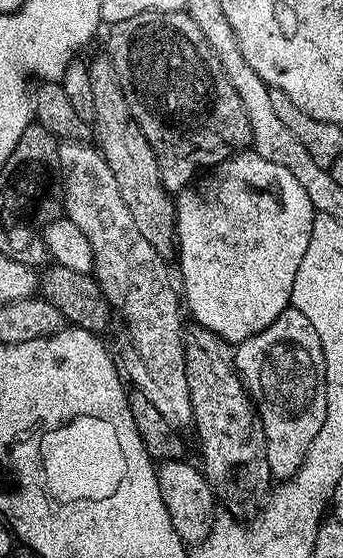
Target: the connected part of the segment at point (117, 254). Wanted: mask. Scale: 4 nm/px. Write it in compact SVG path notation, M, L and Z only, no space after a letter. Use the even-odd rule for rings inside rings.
M83 139L60 140L57 165L63 168L64 173L61 177L63 208L66 217L77 223L85 239L89 239L95 264L93 276L112 310L123 316L127 345L135 357L121 361L122 372L126 380L141 390L157 411L161 411L169 424L190 426L193 418L183 350L185 320L179 314L181 297L176 282L175 285L171 282L168 262L153 251L153 246L141 236L137 223L133 223L133 214L125 199L121 199L121 191L117 187L117 179L113 179L109 163L105 163L94 144L86 143Z

